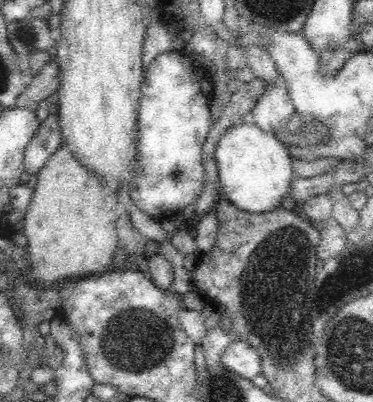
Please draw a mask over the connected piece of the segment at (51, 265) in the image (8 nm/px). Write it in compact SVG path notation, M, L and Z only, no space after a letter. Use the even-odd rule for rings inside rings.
M61 148L46 162L39 171L38 183L31 192L31 200L25 216L22 219L23 233L27 238L28 254L30 254L28 280L59 287L68 281L75 281L100 275L112 269L114 252L119 246L117 235L117 221L121 218L121 209L116 193L106 187L104 181L100 181L94 173L82 167L68 149Z

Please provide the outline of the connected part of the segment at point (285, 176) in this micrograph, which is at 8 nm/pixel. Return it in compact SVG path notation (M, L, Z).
M249 121L230 128L219 141L215 153L218 175L220 176L220 191L226 194L227 200L235 208L254 215L267 214L276 208L289 204L288 192L290 192L296 178L293 177L293 157L288 151L288 146L282 144L274 134L263 132L261 128L254 126Z

